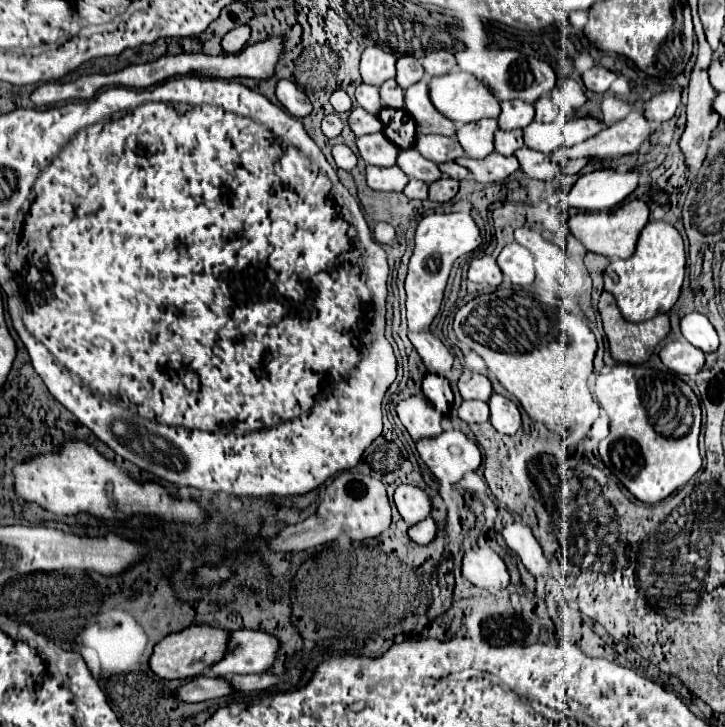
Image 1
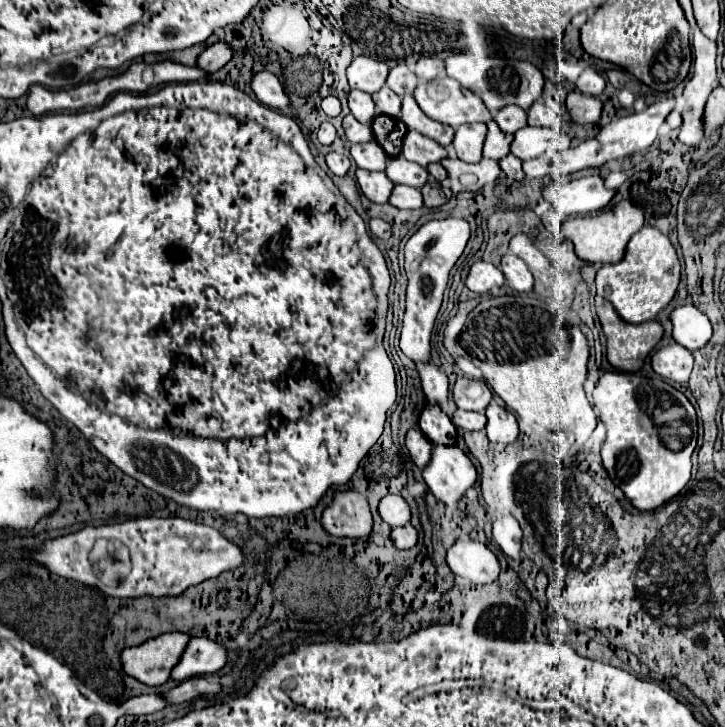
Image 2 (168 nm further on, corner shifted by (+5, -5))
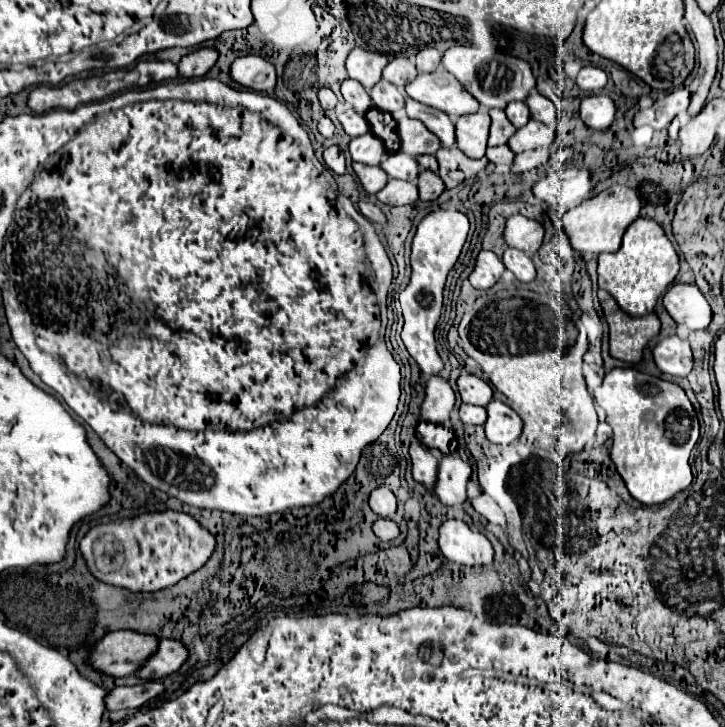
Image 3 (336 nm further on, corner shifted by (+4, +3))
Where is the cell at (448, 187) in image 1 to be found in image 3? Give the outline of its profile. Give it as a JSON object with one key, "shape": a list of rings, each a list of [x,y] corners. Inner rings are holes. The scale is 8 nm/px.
{"shape":[[[422,170],[418,178],[418,190],[420,190],[420,200],[436,200],[446,190],[446,186],[438,174]]]}

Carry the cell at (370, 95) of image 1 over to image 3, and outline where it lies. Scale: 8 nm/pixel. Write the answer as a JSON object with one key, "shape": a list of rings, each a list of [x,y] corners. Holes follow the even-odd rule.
{"shape":[[[352,78],[344,80],[342,82],[342,96],[348,104],[354,106],[354,110],[358,114],[366,114],[370,108],[372,108],[372,100],[370,100],[370,94],[364,90],[364,86]]]}

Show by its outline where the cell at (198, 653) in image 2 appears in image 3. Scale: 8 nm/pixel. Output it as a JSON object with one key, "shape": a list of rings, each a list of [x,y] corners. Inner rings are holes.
{"shape":[[[164,638],[160,642],[160,650],[156,656],[148,658],[148,664],[138,672],[138,676],[146,680],[160,680],[172,672],[176,672],[188,660],[188,648],[180,640]]]}

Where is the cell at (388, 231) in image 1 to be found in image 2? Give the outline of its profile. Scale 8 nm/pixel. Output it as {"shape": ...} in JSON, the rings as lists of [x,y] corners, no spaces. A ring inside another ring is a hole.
{"shape":[[[371,218],[371,220],[369,220],[369,228],[371,228],[371,232],[373,232],[377,238],[387,240],[387,238],[391,236],[391,226],[389,226],[385,220],[381,220],[381,218]]]}

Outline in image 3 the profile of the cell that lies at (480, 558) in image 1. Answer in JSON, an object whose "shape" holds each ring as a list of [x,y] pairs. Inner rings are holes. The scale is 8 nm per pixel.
{"shape":[[[446,520],[440,526],[440,550],[450,562],[462,566],[488,566],[494,560],[490,540],[462,520]]]}

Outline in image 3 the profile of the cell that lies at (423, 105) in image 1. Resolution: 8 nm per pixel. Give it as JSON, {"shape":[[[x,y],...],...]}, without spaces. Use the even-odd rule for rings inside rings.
{"shape":[[[406,98],[406,112],[410,118],[418,118],[424,122],[424,126],[434,132],[442,146],[452,146],[454,144],[454,122],[448,114],[434,110],[430,106],[424,106],[412,98]]]}

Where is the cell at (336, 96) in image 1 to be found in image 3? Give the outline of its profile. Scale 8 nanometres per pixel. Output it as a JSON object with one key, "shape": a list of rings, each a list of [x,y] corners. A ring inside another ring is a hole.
{"shape":[[[322,88],[322,90],[318,92],[318,98],[320,98],[320,104],[322,104],[324,110],[328,110],[328,108],[336,108],[336,104],[338,104],[336,94],[334,94],[330,88]]]}

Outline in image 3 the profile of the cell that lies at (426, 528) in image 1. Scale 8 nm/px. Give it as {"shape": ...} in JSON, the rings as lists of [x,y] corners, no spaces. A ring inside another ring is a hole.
{"shape":[[[378,518],[378,520],[374,522],[374,532],[376,532],[376,536],[378,536],[380,540],[390,542],[390,540],[398,538],[400,528],[398,528],[398,524],[396,524],[394,520],[388,520],[388,518]]]}

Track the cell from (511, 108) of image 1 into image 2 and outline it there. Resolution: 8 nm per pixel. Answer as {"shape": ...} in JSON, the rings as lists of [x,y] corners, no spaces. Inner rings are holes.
{"shape":[[[507,106],[501,108],[495,116],[495,122],[499,124],[499,128],[507,134],[515,134],[517,130],[527,126],[527,112],[523,108],[515,108],[515,106]]]}

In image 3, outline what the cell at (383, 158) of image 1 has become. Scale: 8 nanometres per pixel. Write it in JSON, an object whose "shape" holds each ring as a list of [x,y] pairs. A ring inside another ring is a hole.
{"shape":[[[372,132],[358,136],[358,138],[352,138],[352,142],[350,142],[350,156],[354,162],[378,166],[384,154],[386,154],[386,148],[384,148],[382,140],[372,136]]]}

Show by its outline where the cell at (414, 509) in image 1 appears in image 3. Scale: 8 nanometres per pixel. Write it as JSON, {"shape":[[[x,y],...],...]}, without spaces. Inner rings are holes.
{"shape":[[[380,486],[376,490],[372,490],[370,494],[370,508],[380,516],[380,518],[392,518],[396,512],[396,496],[390,488]]]}

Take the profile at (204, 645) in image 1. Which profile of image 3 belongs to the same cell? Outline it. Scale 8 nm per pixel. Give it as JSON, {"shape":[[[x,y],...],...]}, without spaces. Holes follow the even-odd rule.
{"shape":[[[132,630],[110,632],[92,648],[90,664],[110,676],[132,676],[152,654],[156,654],[158,644],[160,638],[154,634]]]}

